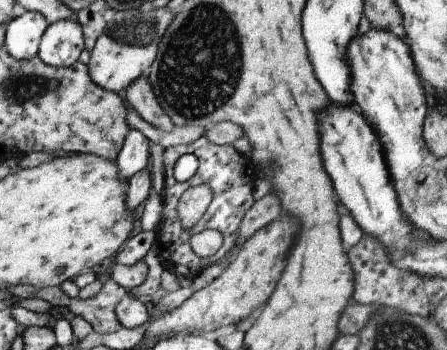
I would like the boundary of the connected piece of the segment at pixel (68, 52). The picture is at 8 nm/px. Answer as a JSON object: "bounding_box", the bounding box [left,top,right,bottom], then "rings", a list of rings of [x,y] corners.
{"bounding_box":[37,19,84,68],"rings":[[[66,19],[49,25],[44,31],[37,55],[42,63],[50,67],[68,68],[78,62],[84,49],[80,23],[74,19]]]}

